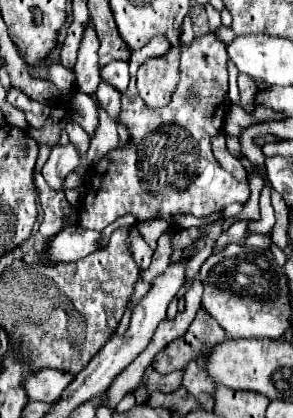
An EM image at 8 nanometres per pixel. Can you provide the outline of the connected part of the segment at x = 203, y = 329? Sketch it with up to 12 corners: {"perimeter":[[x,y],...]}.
{"perimeter":[[199,311],[187,333],[153,357],[161,375],[183,369],[225,331]]}

